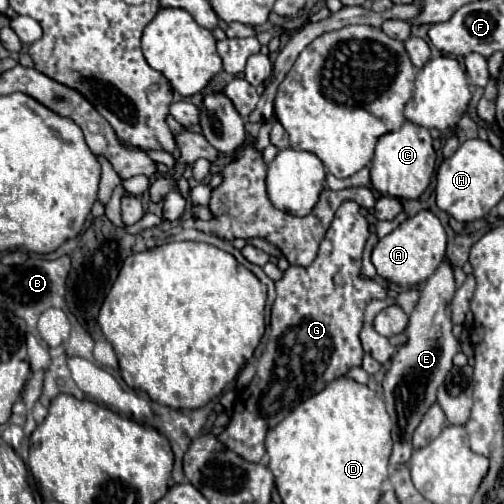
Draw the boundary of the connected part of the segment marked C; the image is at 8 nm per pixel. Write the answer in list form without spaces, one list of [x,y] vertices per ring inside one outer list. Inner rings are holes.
[[[406,120],[396,132],[388,132],[378,138],[376,154],[370,164],[372,188],[378,190],[382,196],[392,196],[402,200],[420,198],[420,194],[428,188],[432,180],[434,168],[436,168],[436,152],[432,148],[430,132]]]

